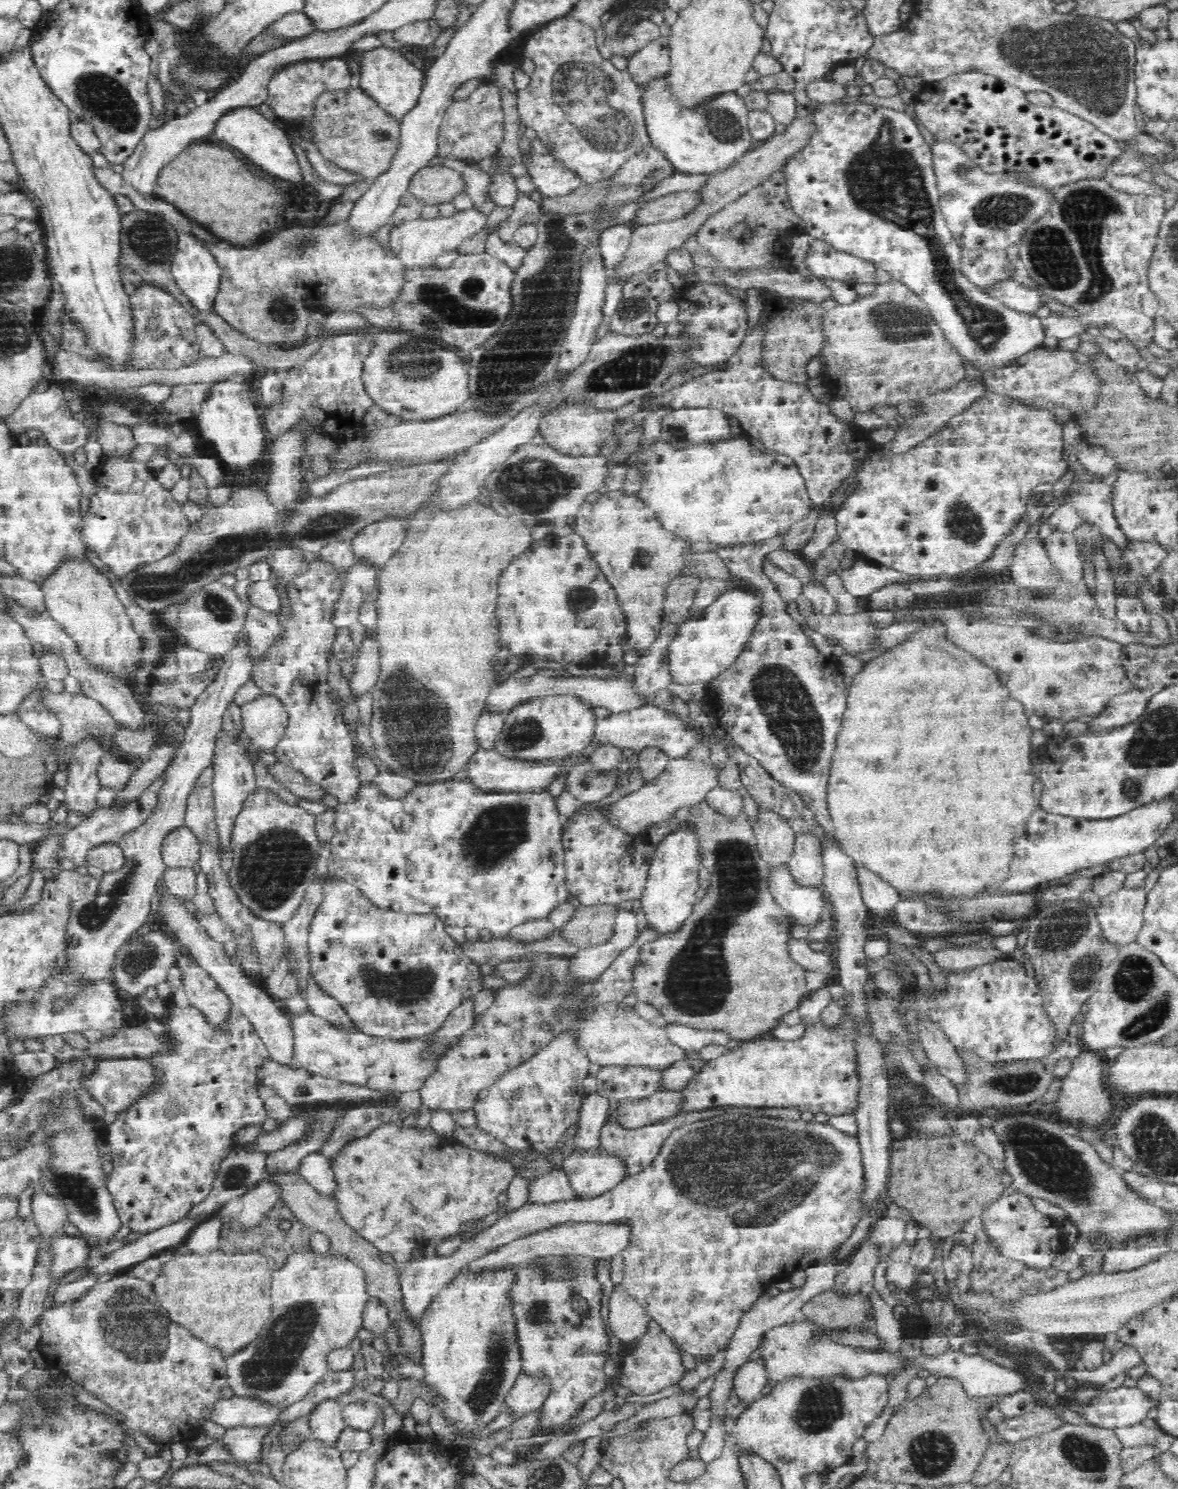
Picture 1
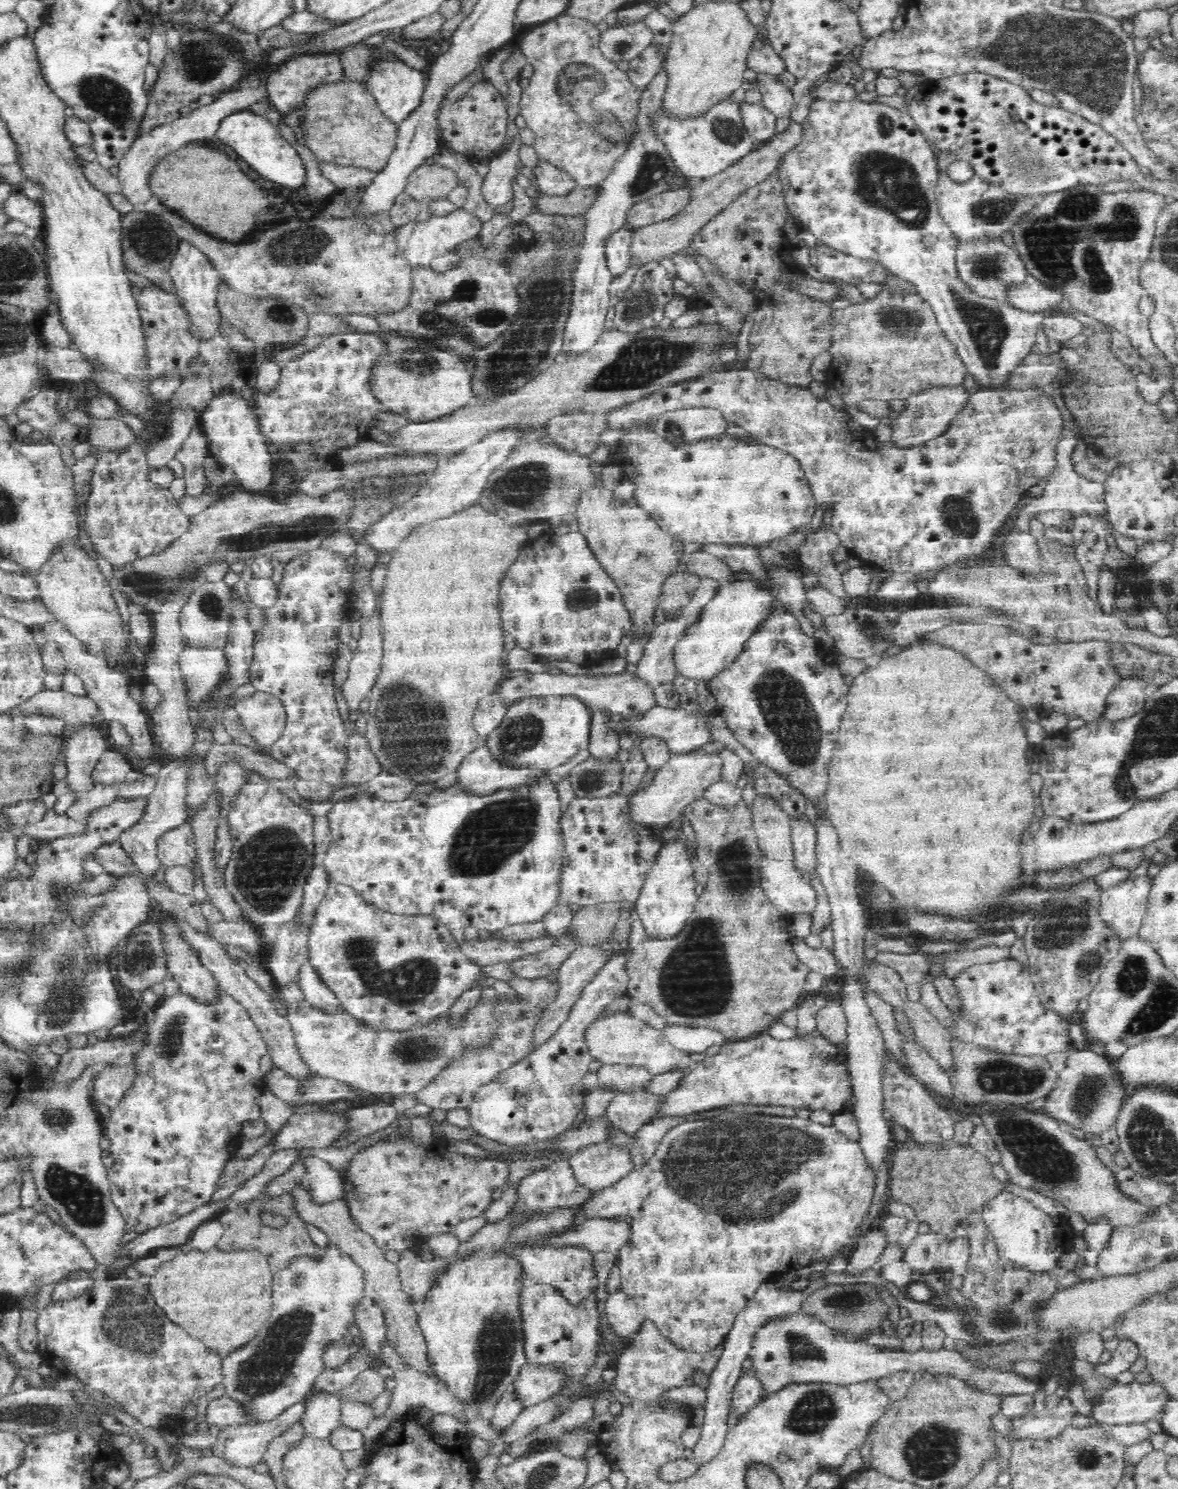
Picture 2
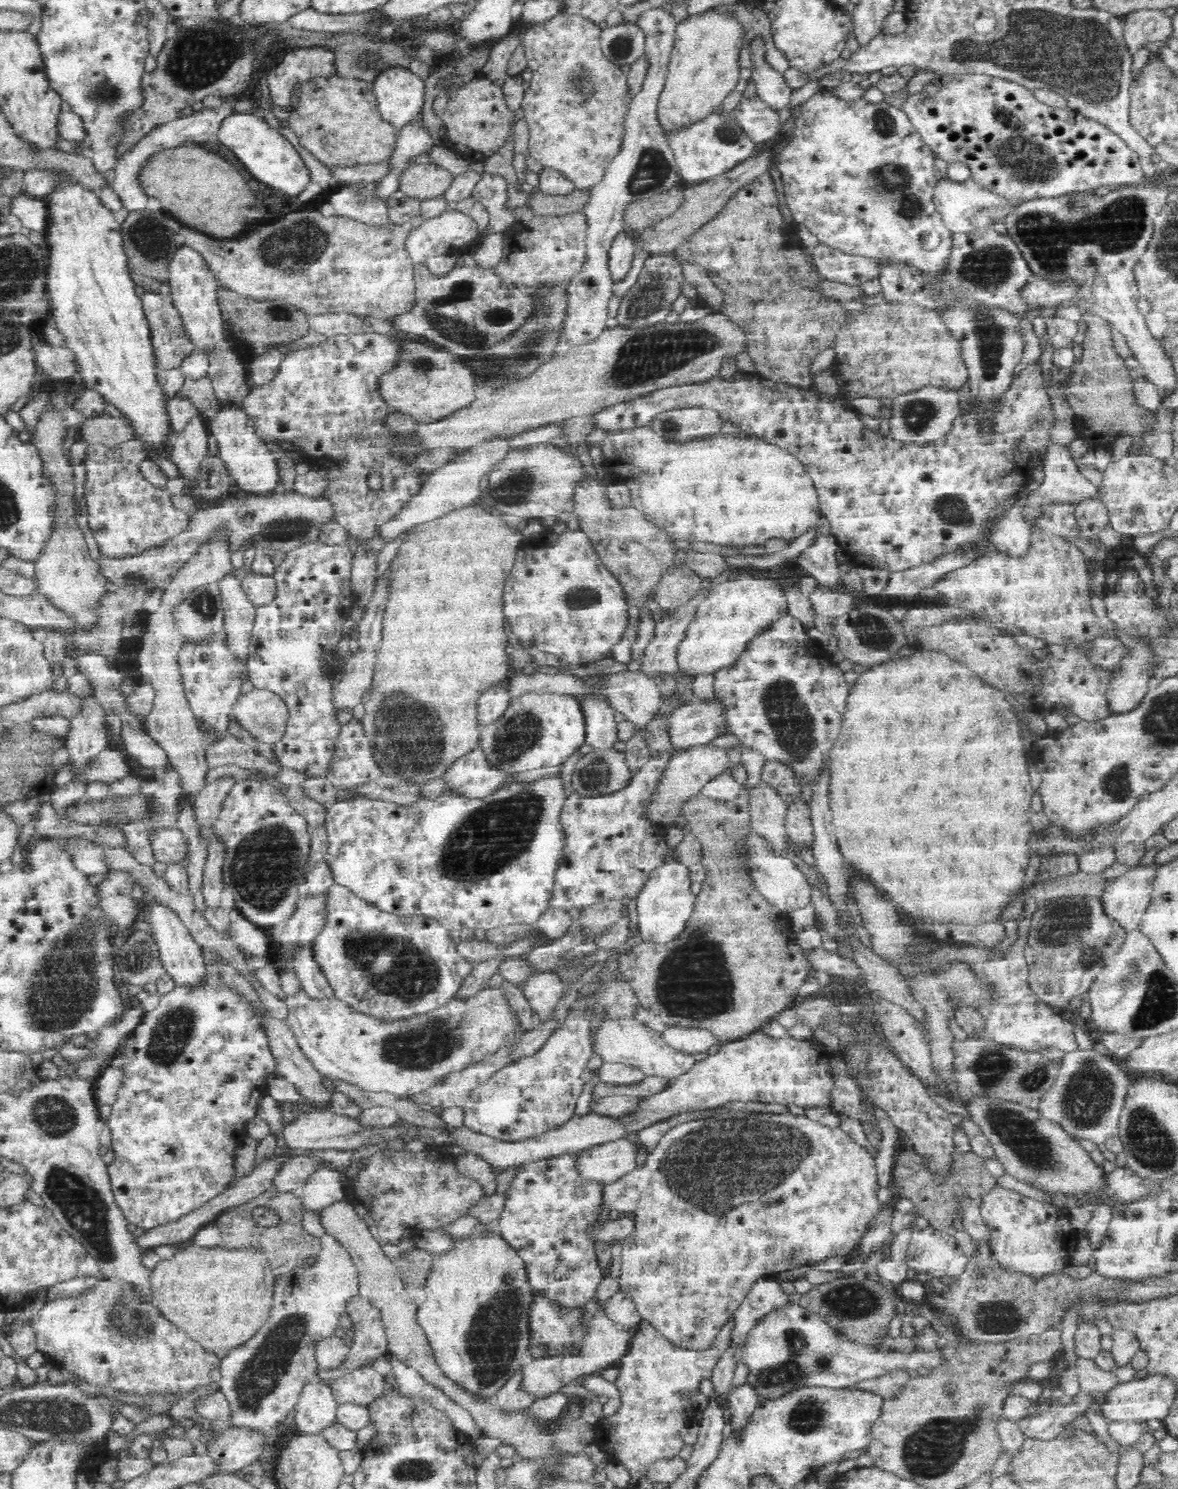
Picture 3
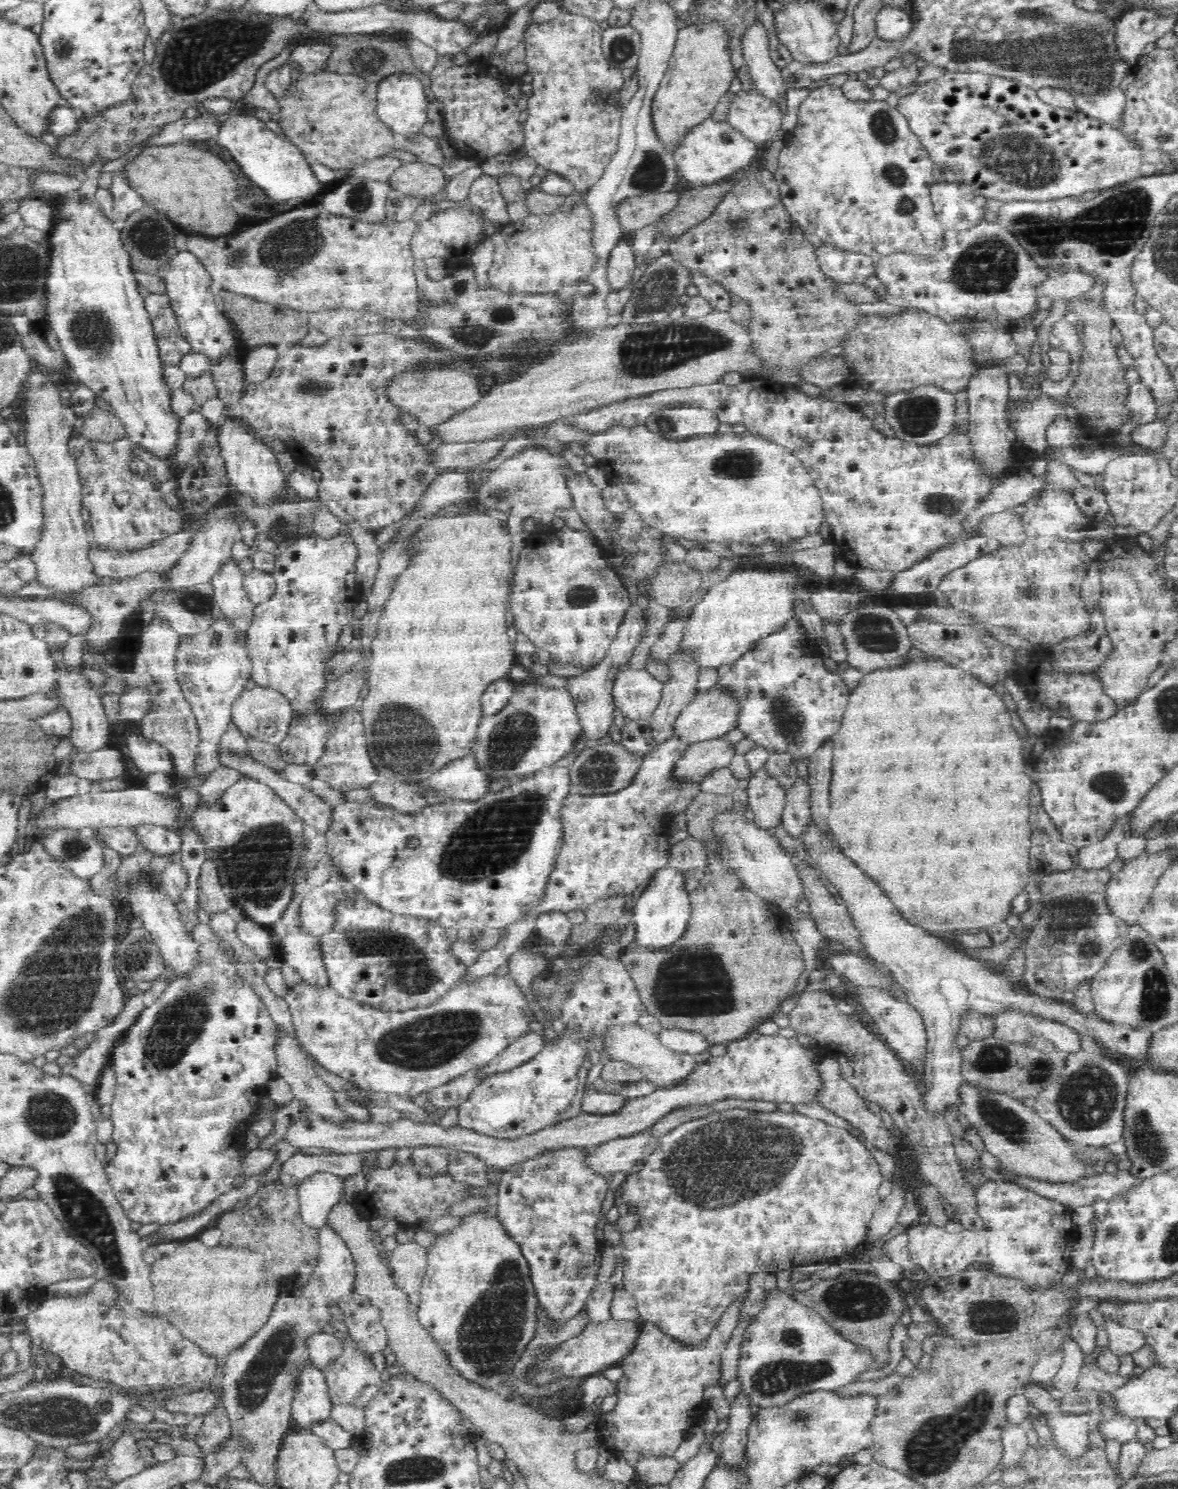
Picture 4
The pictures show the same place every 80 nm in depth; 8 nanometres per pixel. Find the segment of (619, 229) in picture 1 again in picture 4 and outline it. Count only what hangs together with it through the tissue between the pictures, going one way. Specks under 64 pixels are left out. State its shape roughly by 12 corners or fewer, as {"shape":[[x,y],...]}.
{"shape":[[631,243],[611,250],[606,278],[610,290],[630,284],[636,267]]}

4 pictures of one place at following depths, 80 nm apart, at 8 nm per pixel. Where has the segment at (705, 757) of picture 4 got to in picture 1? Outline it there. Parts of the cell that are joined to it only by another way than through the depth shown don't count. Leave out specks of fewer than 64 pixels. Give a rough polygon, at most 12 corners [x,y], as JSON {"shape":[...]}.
{"shape":[[673,758],[609,810],[627,834],[670,820],[718,786],[710,759]]}

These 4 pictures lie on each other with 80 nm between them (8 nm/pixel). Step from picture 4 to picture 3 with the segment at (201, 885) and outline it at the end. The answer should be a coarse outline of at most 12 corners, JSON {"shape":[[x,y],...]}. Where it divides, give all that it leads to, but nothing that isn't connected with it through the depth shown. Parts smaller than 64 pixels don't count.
{"shape":[[212,839],[203,868],[207,908],[221,908],[225,850]]}

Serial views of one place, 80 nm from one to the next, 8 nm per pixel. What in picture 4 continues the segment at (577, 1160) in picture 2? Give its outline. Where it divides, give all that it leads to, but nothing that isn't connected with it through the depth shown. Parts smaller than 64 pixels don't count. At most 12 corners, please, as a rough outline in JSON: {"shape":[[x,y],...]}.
{"shape":[[652,1126],[588,1149],[589,1166],[608,1180],[630,1173],[658,1150]]}

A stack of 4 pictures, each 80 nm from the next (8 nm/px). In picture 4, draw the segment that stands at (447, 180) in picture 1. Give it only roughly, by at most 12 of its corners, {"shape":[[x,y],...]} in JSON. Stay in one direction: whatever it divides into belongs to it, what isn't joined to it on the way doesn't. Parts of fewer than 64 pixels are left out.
{"shape":[[407,162],[388,178],[391,190],[429,200],[445,185],[443,169]]}

